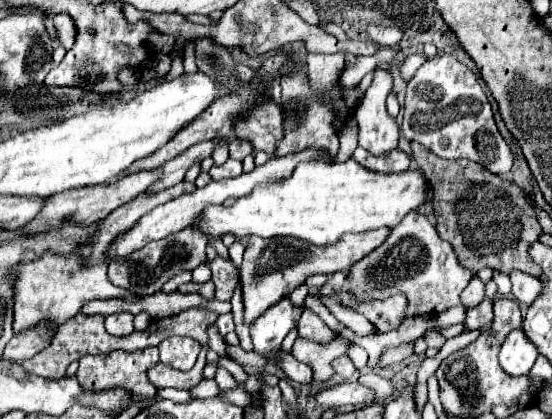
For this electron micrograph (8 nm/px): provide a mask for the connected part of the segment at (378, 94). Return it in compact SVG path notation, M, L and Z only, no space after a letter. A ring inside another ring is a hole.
M374 69L374 81L366 89L360 107L356 109L358 121L358 145L374 155L382 155L396 147L398 125L386 111L386 97L392 91L392 71Z

